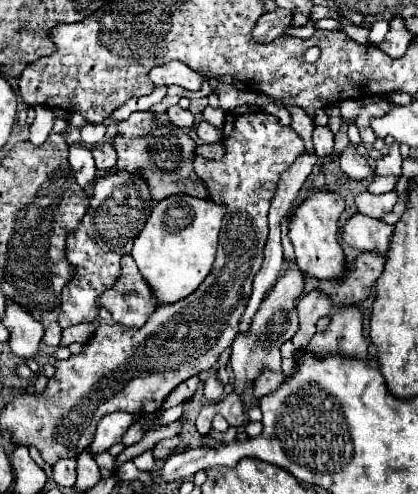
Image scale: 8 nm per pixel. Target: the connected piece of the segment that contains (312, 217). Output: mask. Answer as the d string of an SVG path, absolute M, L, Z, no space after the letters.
M316 192L312 196L308 196L290 216L290 240L294 244L296 250L296 264L298 268L308 274L314 276L318 280L334 280L340 278L346 272L346 260L344 260L344 252L340 248L338 242L338 230L340 230L340 214L344 212L344 200L340 194L336 192Z

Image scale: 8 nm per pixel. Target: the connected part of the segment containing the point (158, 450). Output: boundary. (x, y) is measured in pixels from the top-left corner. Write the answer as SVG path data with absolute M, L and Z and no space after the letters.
M174 436L174 438L170 438L170 440L158 442L158 444L152 448L154 458L156 458L158 462L164 462L164 458L168 458L168 456L174 452L174 448L176 448L178 444L180 444L180 436Z

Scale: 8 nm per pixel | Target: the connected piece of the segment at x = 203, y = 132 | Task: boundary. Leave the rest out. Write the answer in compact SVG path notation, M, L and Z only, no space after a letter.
M200 122L198 124L198 136L200 136L200 140L202 142L206 142L206 144L212 144L212 142L220 142L220 128L216 128L216 126L212 126L212 124L208 124L208 122Z

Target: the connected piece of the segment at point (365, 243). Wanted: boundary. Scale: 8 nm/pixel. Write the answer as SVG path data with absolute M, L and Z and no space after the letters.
M354 214L342 226L342 240L360 252L384 254L388 252L388 242L392 238L392 232L394 226L382 220L368 218L364 214Z

